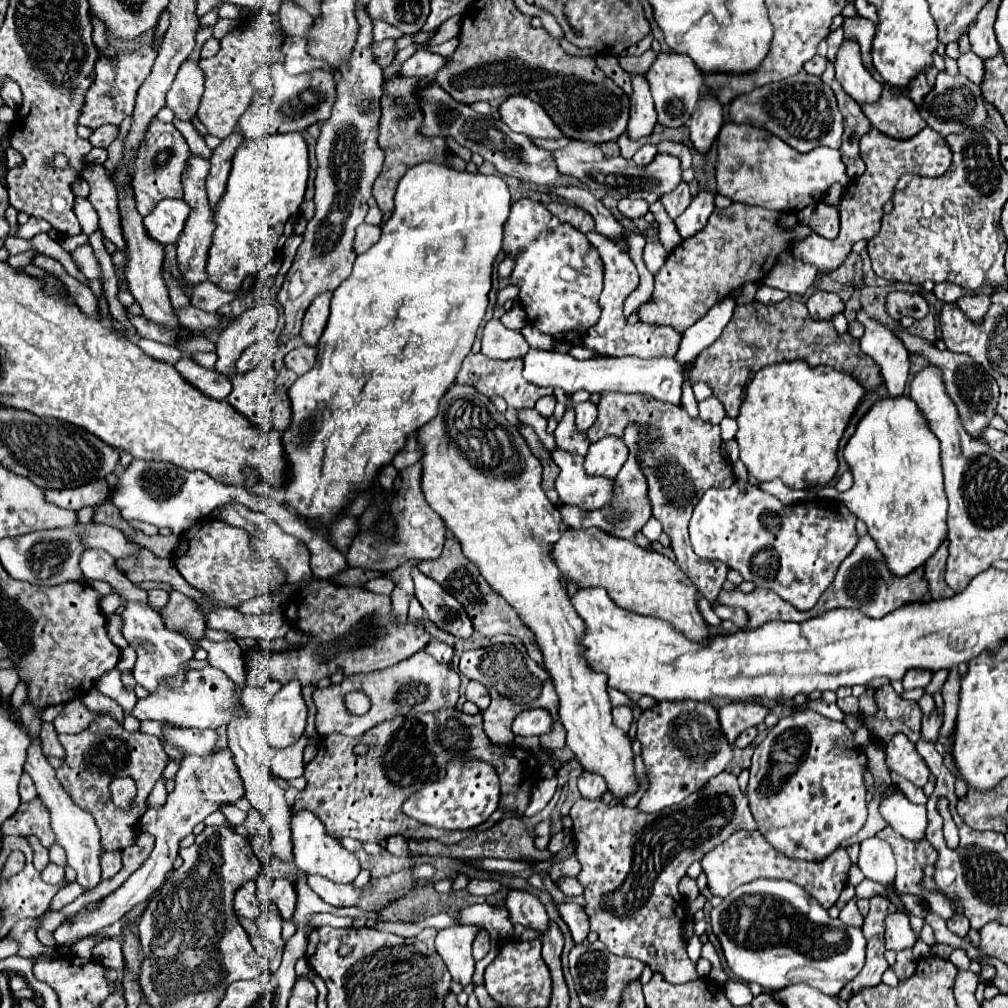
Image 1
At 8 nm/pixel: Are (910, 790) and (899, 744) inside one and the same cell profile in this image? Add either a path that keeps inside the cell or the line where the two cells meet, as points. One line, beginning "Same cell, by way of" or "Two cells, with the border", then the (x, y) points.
Two cells, with the border (889, 768), (900, 775), (900, 777), (912, 782), (916, 787), (923, 788)

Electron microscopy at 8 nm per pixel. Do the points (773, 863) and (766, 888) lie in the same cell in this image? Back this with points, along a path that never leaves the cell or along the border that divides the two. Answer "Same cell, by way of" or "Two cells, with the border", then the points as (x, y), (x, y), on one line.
Two cells, with the border (724, 898), (728, 897), (734, 889), (754, 879), (783, 879), (805, 889), (815, 900), (818, 900), (818, 903), (824, 909), (828, 910)

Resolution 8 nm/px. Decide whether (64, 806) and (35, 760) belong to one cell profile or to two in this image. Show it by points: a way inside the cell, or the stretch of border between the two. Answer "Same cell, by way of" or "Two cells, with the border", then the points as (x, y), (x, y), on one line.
Same cell, by way of (60, 810)

